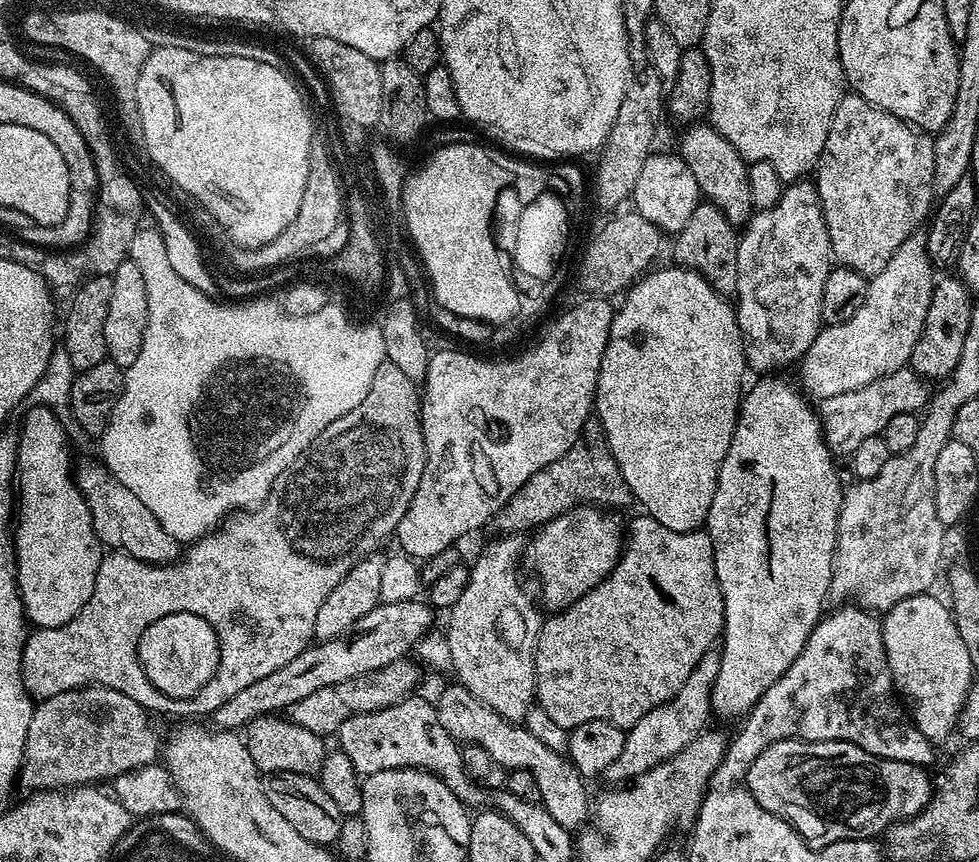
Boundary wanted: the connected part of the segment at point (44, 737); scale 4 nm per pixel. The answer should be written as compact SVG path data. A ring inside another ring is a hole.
M93 684L87 688L71 688L70 690L66 690L62 694L54 694L50 698L46 698L45 700L40 700L39 703L33 707L32 710L32 717L30 718L30 730L26 734L26 742L24 743L24 761L20 763L20 770L18 773L18 784L19 787L28 788L27 791L29 793L33 792L51 792L53 790L63 790L65 788L78 788L81 786L92 786L95 785L97 782L104 782L100 780L108 780L108 782L115 781L117 776L121 776L122 774L126 774L127 772L133 772L135 768L145 768L147 764L155 764L157 763L158 757L161 755L162 752L162 736L159 736L156 733L156 728L152 725L153 717L149 715L145 708L142 707L141 704L138 702L134 702L134 698L126 698L126 694L122 694L118 690L114 690L113 688L104 688L101 684Z

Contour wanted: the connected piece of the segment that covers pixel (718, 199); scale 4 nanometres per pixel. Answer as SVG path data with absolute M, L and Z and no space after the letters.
M696 122L680 136L678 154L690 166L690 174L698 181L700 195L707 203L718 206L722 214L734 226L743 226L752 219L754 209L750 198L750 178L748 164L740 157L738 150L718 130L714 130L707 122Z

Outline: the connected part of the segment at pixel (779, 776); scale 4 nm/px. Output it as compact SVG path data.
M783 740L782 742L774 742L766 750L762 750L762 754L758 754L758 758L754 758L754 762L750 766L746 783L748 789L752 791L752 796L766 810L770 810L778 818L782 818L797 832L804 841L813 846L823 846L825 844L833 844L839 840L867 840L876 838L885 830L894 824L899 824L901 820L910 820L918 815L932 800L932 790L934 787L933 777L927 776L925 769L918 764L910 762L898 762L897 760L887 760L886 758L878 758L874 754L870 754L866 750L862 750L858 746L854 746L850 742L842 742L841 740Z

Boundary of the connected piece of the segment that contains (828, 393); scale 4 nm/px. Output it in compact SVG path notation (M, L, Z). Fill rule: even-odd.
M917 230L898 246L894 258L868 281L866 298L850 318L841 324L824 324L810 350L799 361L801 389L813 401L858 390L911 361L912 351L922 334L926 310L930 306L934 265L928 259L928 238Z

